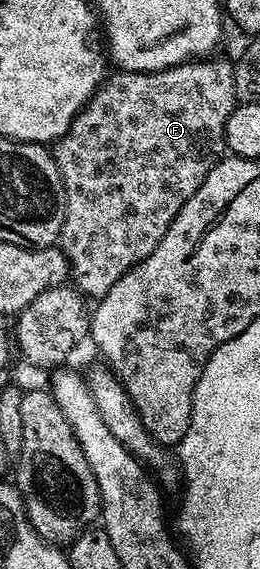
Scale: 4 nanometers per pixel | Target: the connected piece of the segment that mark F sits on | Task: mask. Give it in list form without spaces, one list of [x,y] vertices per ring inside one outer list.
[[[215,59],[189,60],[186,64],[178,64],[160,72],[124,72],[119,70],[114,73],[116,76],[108,75],[100,84],[95,95],[91,97],[90,102],[75,115],[75,121],[69,126],[67,133],[61,139],[55,141],[53,145],[55,165],[58,166],[63,179],[63,189],[67,199],[63,228],[59,231],[58,243],[71,264],[70,279],[73,281],[74,287],[84,297],[103,297],[130,268],[137,266],[145,258],[149,258],[149,254],[153,254],[157,242],[161,242],[165,230],[169,230],[173,218],[177,218],[181,206],[185,206],[185,202],[189,198],[193,198],[193,194],[199,189],[201,182],[205,182],[209,170],[213,170],[213,166],[224,159],[223,135],[225,134],[225,122],[229,122],[229,114],[233,114],[237,103],[235,64],[232,61]]]

